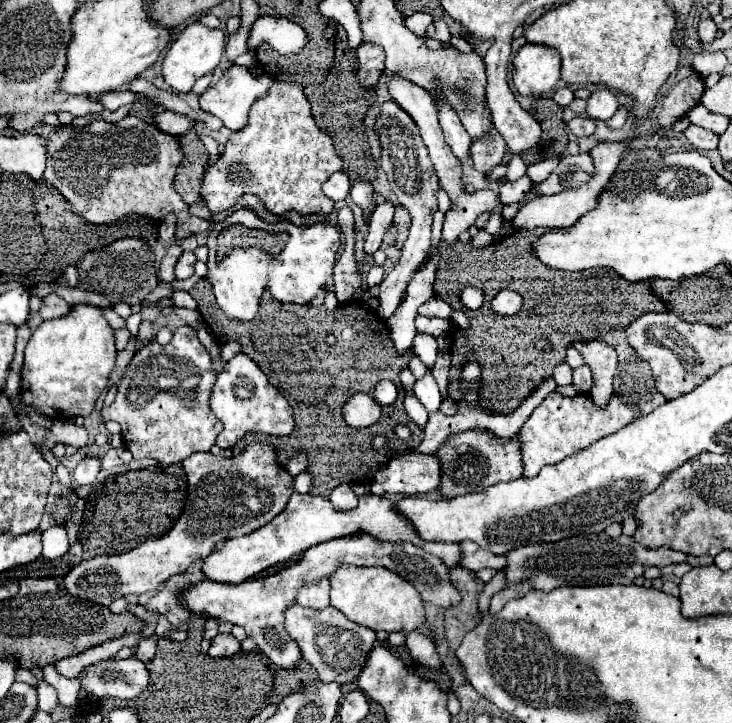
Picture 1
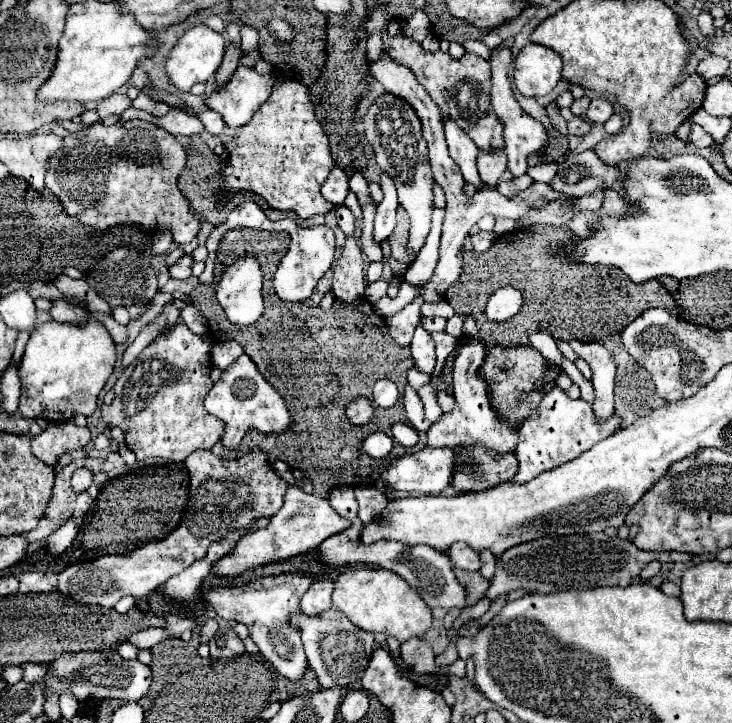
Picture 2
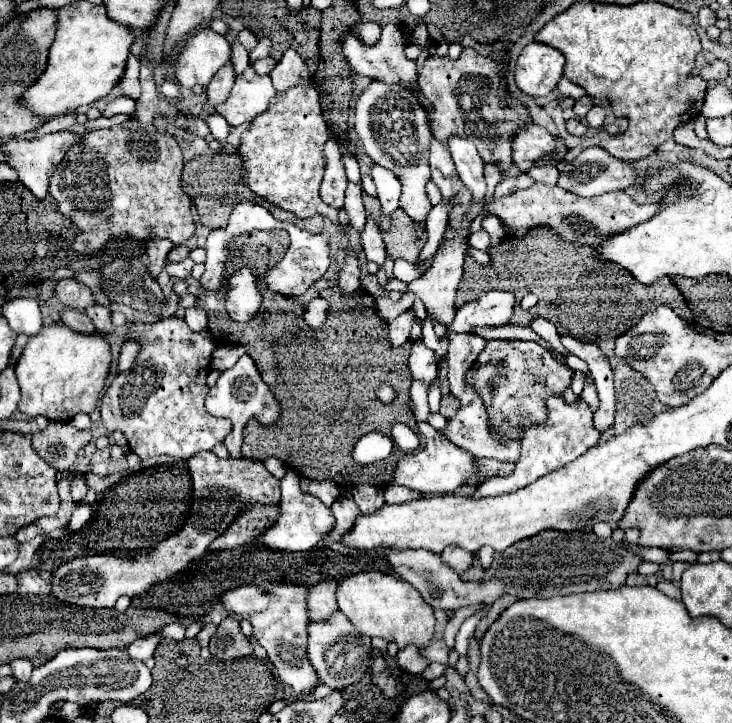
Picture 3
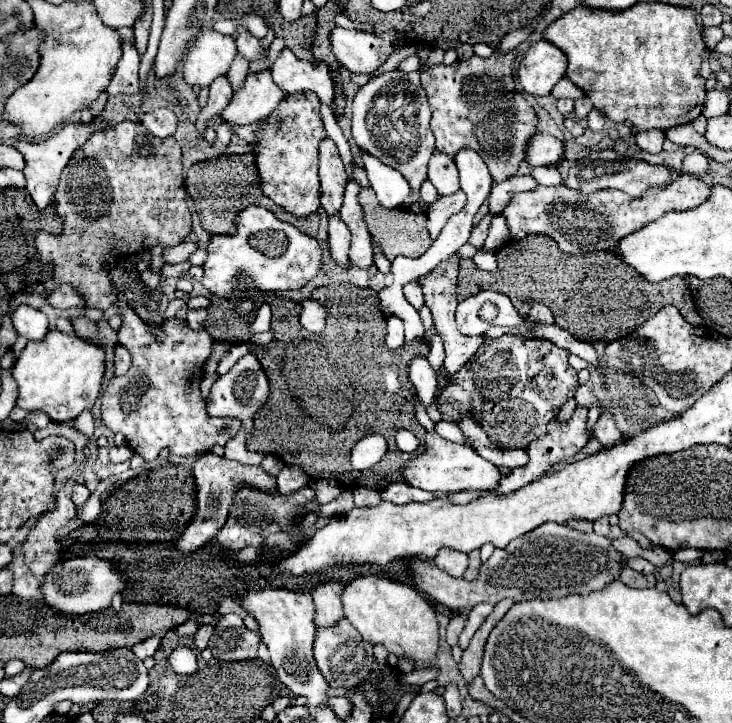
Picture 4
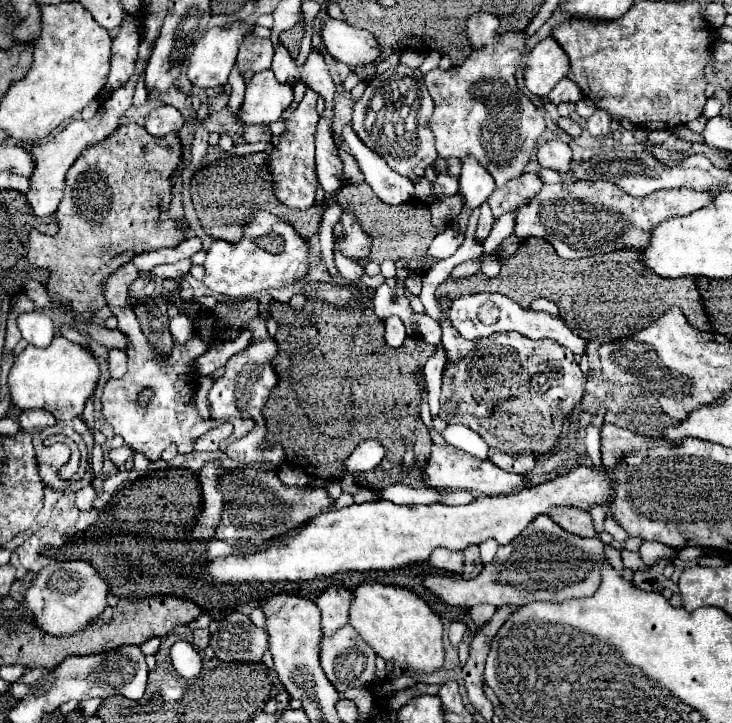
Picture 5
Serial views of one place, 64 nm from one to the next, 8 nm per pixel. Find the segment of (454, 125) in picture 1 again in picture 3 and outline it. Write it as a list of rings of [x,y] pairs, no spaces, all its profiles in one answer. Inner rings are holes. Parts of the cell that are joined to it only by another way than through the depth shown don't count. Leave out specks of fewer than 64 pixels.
[[[450,138],[450,154],[460,174],[462,184],[472,192],[472,204],[478,204],[486,196],[484,160],[480,158],[476,146],[464,138]]]

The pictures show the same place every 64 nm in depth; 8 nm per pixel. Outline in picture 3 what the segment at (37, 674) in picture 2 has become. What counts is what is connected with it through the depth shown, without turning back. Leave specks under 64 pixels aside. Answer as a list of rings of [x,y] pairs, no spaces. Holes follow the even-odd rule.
[[[12,660],[10,666],[12,666],[14,676],[16,676],[20,682],[26,682],[26,678],[30,678],[30,674],[32,674],[32,670],[34,670],[34,666],[32,666],[30,662],[26,662],[26,660]]]

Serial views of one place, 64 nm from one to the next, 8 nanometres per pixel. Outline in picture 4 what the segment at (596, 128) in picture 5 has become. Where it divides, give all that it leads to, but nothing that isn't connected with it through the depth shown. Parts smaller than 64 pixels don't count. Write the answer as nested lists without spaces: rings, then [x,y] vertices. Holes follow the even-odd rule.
[[[594,108],[594,110],[588,114],[586,122],[588,122],[588,128],[590,128],[592,132],[600,132],[600,130],[604,128],[604,124],[606,124],[606,116]]]

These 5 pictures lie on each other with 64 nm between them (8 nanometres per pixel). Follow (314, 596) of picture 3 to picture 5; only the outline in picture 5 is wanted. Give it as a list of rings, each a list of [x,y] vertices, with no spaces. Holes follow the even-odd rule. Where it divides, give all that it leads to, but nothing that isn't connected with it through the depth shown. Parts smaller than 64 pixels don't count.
[[[330,586],[316,598],[316,604],[322,612],[322,630],[326,636],[332,636],[332,632],[350,622],[348,620],[350,602],[352,602],[352,592],[340,586]]]

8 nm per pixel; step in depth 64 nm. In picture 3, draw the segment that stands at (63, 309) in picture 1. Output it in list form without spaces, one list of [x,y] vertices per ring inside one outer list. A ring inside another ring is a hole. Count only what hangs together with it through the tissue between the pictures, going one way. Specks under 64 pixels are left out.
[[[64,308],[60,312],[64,324],[76,332],[90,334],[96,331],[92,320],[86,315],[85,312],[79,310],[70,310],[70,308]]]

